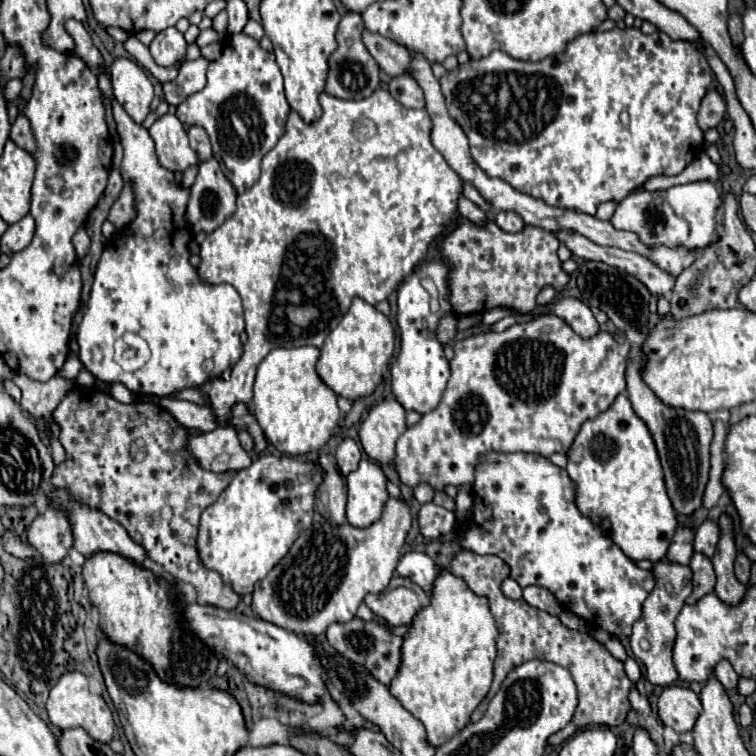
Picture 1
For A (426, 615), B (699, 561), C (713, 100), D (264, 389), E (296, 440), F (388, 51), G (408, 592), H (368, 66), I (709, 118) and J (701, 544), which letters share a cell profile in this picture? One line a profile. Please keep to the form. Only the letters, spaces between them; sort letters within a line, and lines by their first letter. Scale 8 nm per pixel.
A
B
C I
D E
F
G
H
J

